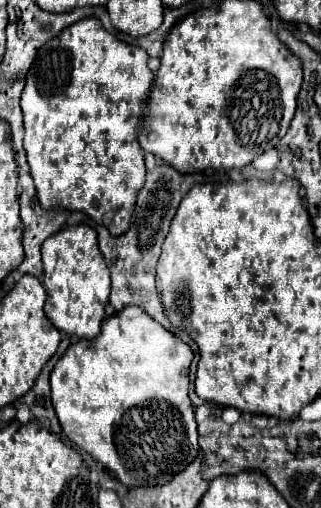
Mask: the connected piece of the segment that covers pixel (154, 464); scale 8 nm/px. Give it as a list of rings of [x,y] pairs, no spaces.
[[[125,307],[121,311],[117,311],[113,317],[105,319],[101,323],[101,333],[93,339],[79,339],[77,343],[73,343],[65,355],[57,361],[53,373],[51,373],[51,401],[57,413],[57,419],[63,427],[63,433],[81,449],[85,449],[95,461],[103,463],[109,471],[115,473],[115,477],[127,485],[127,487],[135,487],[135,485],[163,485],[167,483],[173,475],[177,475],[179,471],[183,471],[199,453],[199,433],[197,433],[197,423],[195,423],[195,413],[187,395],[187,385],[189,385],[189,365],[193,361],[193,351],[189,349],[187,343],[183,343],[179,337],[175,337],[173,333],[169,333],[165,327],[161,327],[155,319],[151,319],[143,309],[139,307]]]

